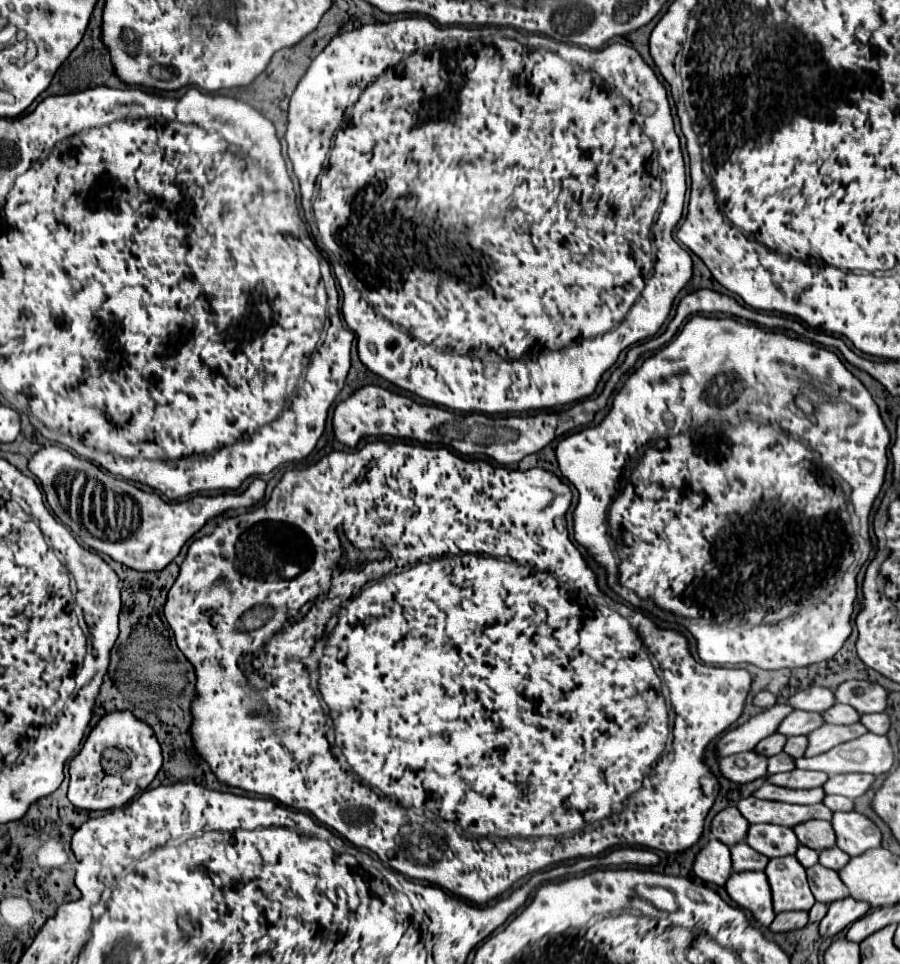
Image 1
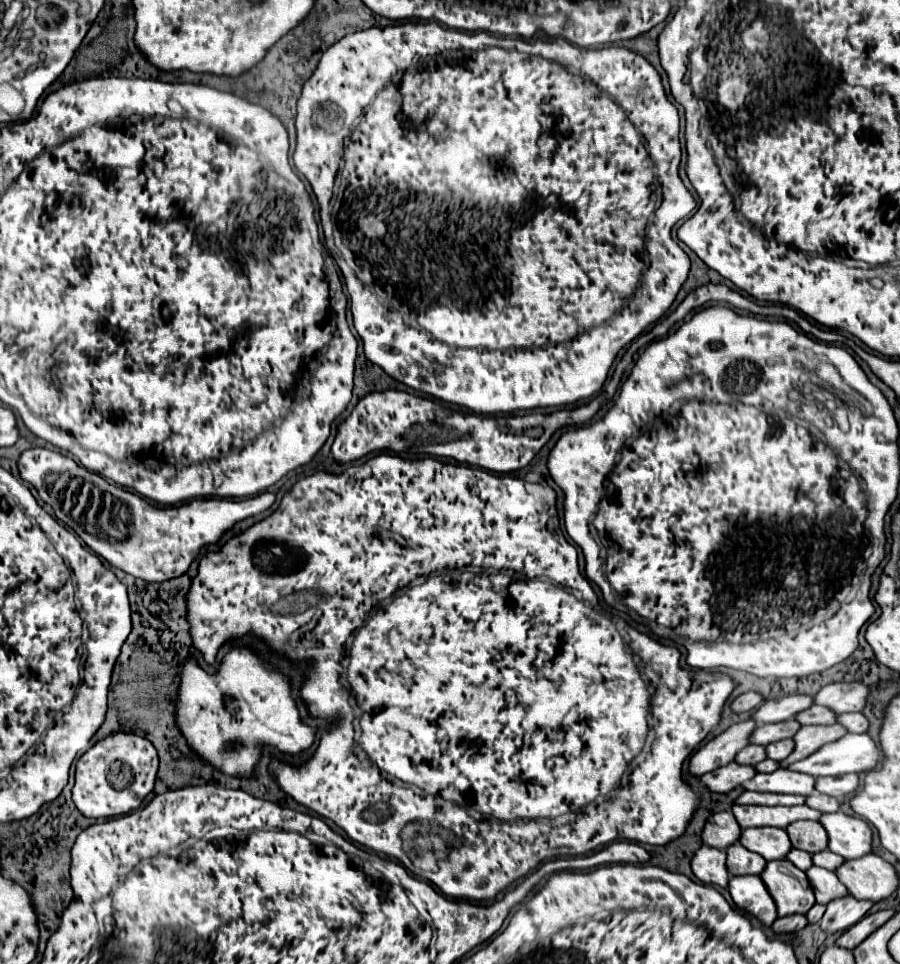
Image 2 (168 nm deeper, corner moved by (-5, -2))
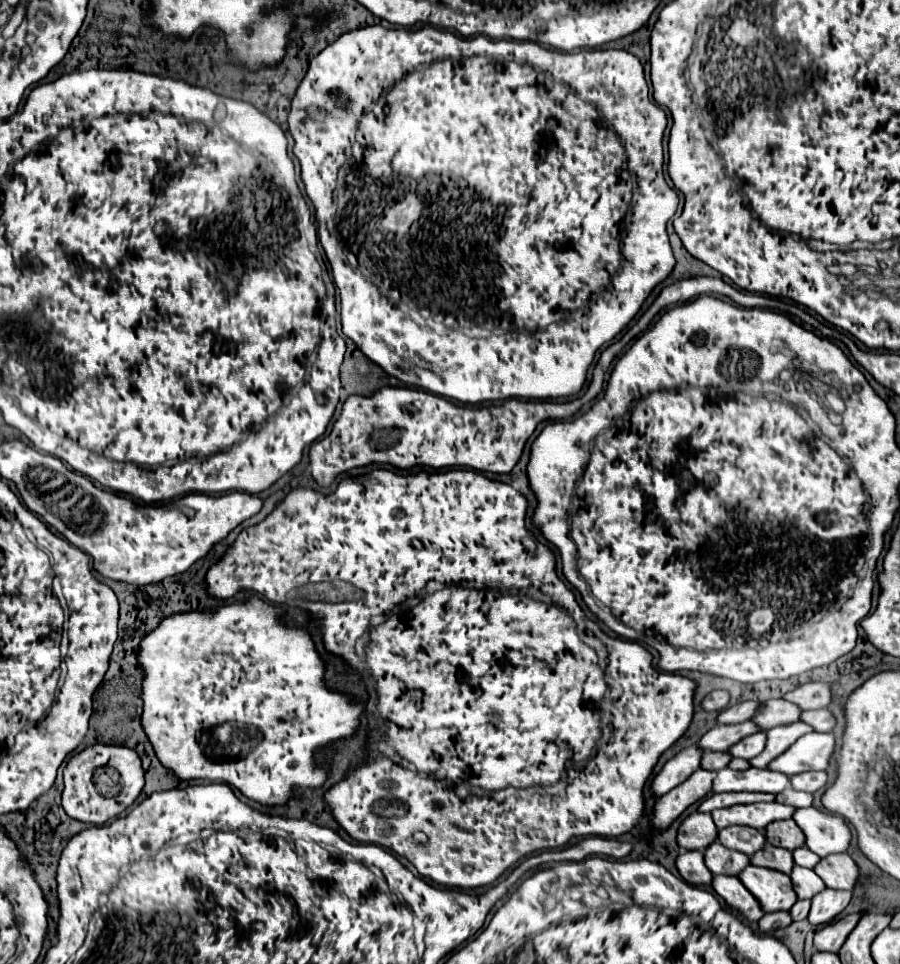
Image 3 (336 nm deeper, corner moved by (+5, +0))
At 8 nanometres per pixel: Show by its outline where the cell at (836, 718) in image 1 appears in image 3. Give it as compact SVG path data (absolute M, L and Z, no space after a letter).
M780 698L780 700L764 702L762 710L758 710L754 720L758 722L758 726L762 726L762 730L770 730L774 726L800 722L800 716L802 716L802 710L798 706Z

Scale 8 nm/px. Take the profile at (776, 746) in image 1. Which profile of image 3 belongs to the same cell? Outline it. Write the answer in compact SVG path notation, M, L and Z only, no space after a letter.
M706 752L702 758L702 768L706 770L722 770L730 764L732 754L728 752Z

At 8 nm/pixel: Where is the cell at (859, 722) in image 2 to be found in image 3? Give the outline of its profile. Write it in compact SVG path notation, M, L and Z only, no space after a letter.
M808 710L802 714L802 722L814 726L816 732L830 732L836 726L836 718L830 710Z

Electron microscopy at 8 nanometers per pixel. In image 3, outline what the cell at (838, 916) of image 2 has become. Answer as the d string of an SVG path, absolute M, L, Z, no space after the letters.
M822 890L820 894L816 894L812 898L812 908L808 914L810 924L820 926L820 924L828 924L832 922L838 914L842 914L846 910L846 906L852 900L852 892L846 890Z

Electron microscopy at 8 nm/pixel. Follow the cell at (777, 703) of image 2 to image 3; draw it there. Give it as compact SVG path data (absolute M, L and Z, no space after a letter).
M754 700L740 702L740 704L734 704L734 706L728 706L726 710L720 712L718 724L738 724L738 722L752 720L754 714L758 712L758 708L760 708L760 702L754 702Z

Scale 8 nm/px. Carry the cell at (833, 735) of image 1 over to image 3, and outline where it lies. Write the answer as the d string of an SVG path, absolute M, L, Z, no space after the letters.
M794 722L794 724L770 728L766 732L766 736L768 736L766 750L762 754L758 754L756 758L752 758L750 764L754 768L766 768L774 758L784 754L802 734L810 734L810 732L814 732L814 728L810 724L806 724L806 722Z

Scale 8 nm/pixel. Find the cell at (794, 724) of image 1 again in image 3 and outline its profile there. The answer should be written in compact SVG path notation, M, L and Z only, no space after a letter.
M742 722L742 724L718 724L714 726L712 730L708 730L702 740L698 742L700 748L704 750L728 750L732 748L736 742L740 742L742 738L750 736L750 734L756 734L756 732L762 732L760 726L756 722Z

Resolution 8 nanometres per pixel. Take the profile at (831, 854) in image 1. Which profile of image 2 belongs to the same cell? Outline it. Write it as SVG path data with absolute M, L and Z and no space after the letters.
M822 850L822 852L818 852L818 854L812 854L812 862L814 862L816 866L820 866L820 868L836 870L836 868L844 862L844 858L836 856L836 854L830 852L830 850Z

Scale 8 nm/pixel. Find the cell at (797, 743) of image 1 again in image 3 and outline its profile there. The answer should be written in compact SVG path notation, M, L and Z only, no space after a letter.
M754 734L750 738L742 738L742 742L738 742L738 746L730 748L728 752L734 754L736 758L754 758L756 754L760 754L766 748L766 734Z

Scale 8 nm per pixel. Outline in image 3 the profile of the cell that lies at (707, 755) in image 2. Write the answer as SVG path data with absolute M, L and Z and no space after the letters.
M690 746L690 748L682 750L682 752L678 752L672 760L668 760L664 764L662 772L654 778L652 792L656 796L664 796L674 786L682 784L692 772L696 772L700 768L702 756L704 756L704 750L700 750L698 746Z

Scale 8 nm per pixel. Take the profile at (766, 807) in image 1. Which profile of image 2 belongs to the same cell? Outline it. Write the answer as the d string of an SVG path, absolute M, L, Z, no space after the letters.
M732 806L740 828L776 826L786 828L796 820L818 820L820 812L808 806Z

